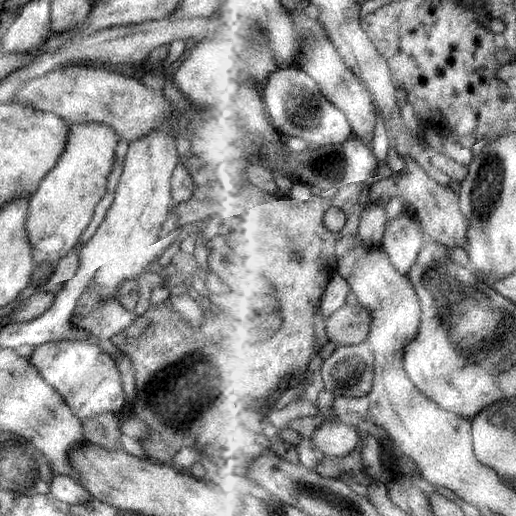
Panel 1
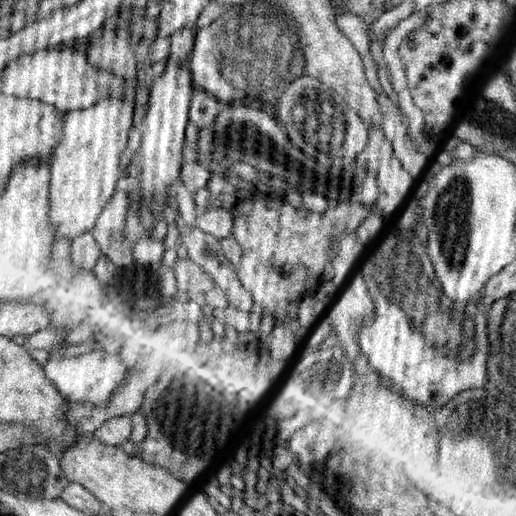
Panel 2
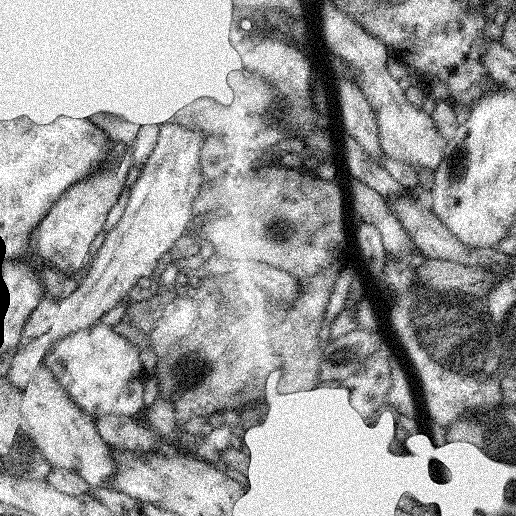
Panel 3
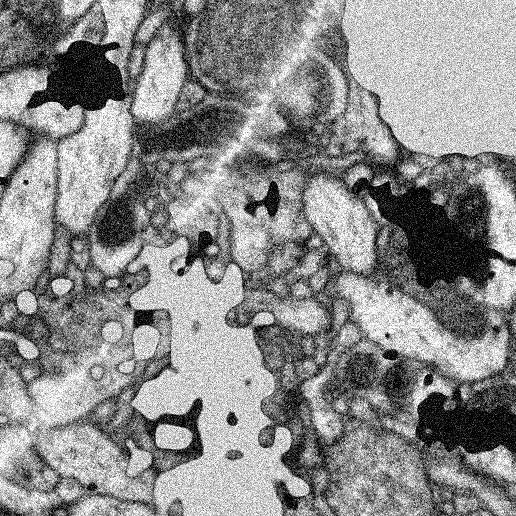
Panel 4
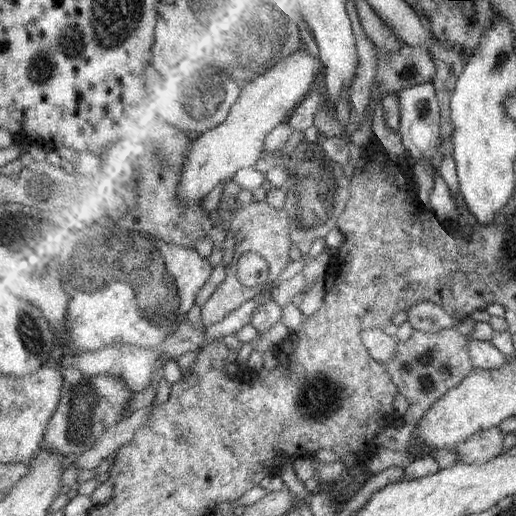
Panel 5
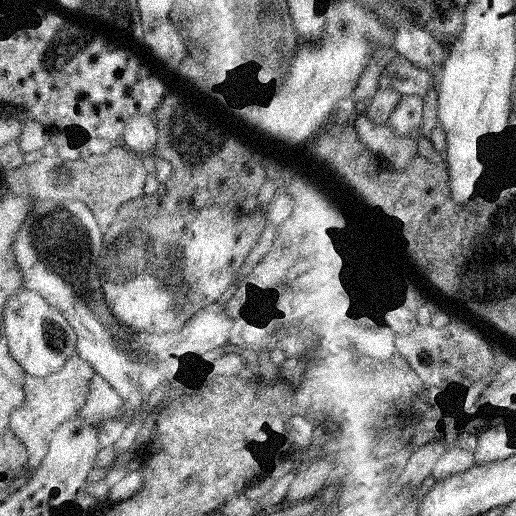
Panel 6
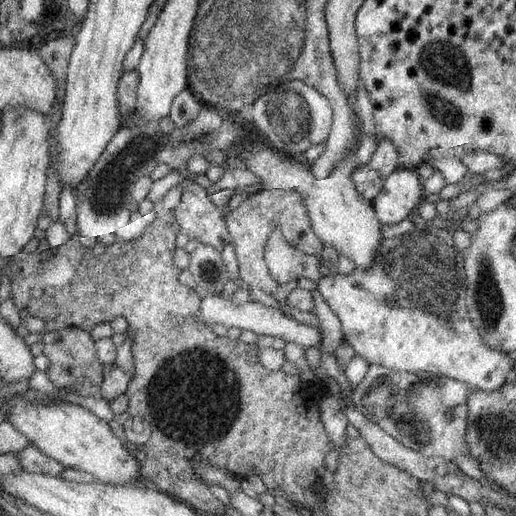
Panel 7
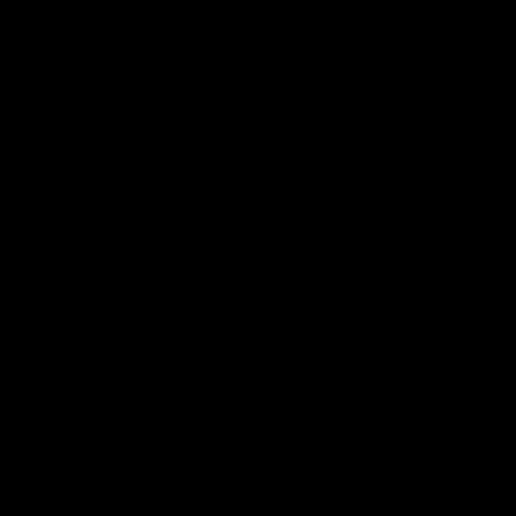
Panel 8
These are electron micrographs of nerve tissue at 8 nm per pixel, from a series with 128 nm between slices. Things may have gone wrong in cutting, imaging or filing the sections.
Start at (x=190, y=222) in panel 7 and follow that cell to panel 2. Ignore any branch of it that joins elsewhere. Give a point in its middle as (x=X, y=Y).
(x=205, y=251)

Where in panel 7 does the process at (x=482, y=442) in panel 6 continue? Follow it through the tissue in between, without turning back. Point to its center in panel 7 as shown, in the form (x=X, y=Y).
(x=4, y=439)

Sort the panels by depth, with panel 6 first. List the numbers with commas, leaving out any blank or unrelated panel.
6, 5, 7, 4, 2, 1, 3

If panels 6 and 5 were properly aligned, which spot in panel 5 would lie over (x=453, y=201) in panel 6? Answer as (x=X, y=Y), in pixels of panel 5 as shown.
(x=470, y=197)

